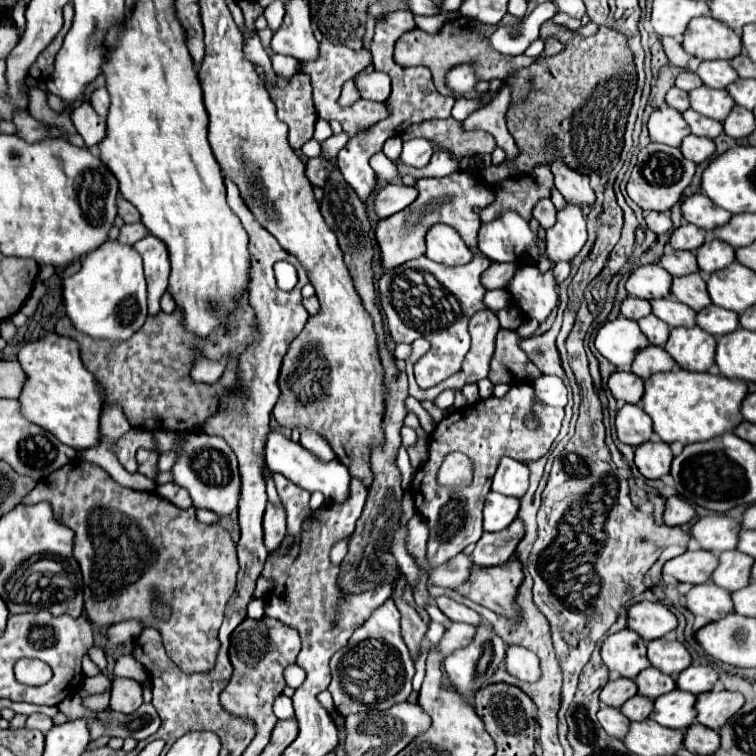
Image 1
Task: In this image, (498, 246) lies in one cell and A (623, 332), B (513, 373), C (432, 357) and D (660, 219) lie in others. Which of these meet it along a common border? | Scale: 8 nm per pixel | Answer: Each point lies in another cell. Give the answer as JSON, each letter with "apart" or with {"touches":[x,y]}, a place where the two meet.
{"A":"apart","B":"apart","C":{"touches":[485,256]},"D":"apart"}

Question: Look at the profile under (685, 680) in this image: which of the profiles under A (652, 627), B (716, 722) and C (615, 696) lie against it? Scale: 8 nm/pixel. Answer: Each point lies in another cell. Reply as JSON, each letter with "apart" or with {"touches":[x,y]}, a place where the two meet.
{"A":"apart","B":{"touches":[707,691]},"C":"apart"}

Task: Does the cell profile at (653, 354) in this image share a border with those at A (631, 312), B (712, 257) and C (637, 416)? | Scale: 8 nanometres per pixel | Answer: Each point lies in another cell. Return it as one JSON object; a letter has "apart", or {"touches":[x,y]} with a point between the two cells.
{"A":"apart","B":"apart","C":"apart"}

